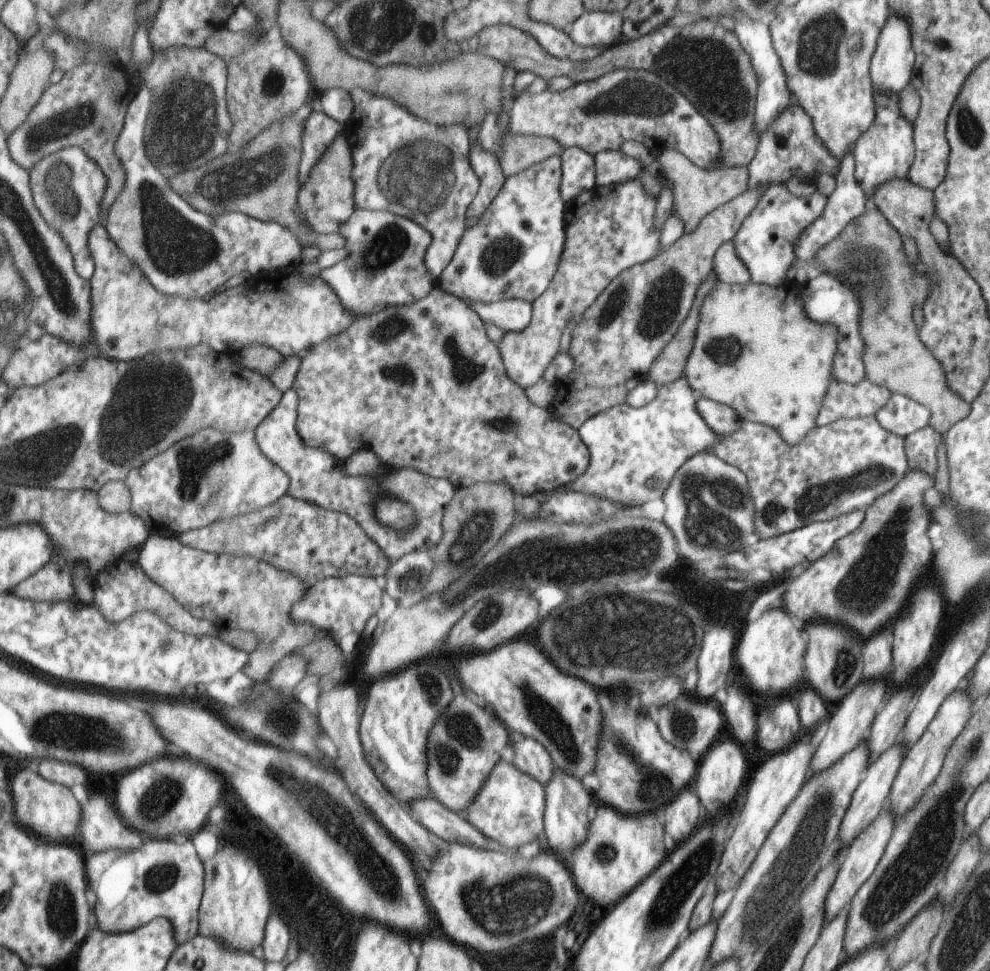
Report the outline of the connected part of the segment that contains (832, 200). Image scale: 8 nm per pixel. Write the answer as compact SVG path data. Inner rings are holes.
M848 152L844 158L842 158L840 163L840 170L838 171L838 176L836 180L836 189L832 192L831 196L824 199L821 206L822 216L818 220L814 220L802 234L800 238L796 240L794 244L794 254L796 254L796 261L807 262L814 260L814 254L818 252L823 246L826 246L828 242L832 242L834 238L838 236L858 216L863 214L868 205L866 203L866 194L864 190L860 188L856 177L855 177L855 160L853 152Z

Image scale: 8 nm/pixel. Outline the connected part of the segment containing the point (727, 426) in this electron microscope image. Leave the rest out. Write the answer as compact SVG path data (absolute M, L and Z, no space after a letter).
M699 396L696 408L718 436L730 436L743 424L743 419L733 408L715 400Z

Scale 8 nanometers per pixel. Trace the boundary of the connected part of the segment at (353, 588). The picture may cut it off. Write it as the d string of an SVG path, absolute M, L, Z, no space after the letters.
M360 574L328 578L309 588L306 598L292 610L292 618L296 624L312 624L320 630L330 632L349 659L359 648L358 642L366 622L380 608L382 594L384 590L374 578L364 578Z

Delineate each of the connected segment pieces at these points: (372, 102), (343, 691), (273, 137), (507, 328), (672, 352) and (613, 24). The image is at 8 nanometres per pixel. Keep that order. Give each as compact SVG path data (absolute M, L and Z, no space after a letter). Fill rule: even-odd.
M356 88L352 93L356 110L355 116L346 123L346 131L355 160L354 180L360 180L360 209L386 210L409 218L427 229L433 239L424 260L428 272L438 280L475 221L468 218L468 211L475 196L479 195L479 175L471 162L472 140L476 140L476 136L472 136L472 128L464 124L440 128L427 120L420 120L390 98L370 94L363 88Z
M348 677L344 679L342 684L336 685L329 692L322 692L318 700L318 717L321 727L326 733L327 740L334 742L332 744L332 752L338 752L338 768L344 772L348 784L355 791L356 796L367 806L374 816L382 822L382 826L392 834L392 838L396 838L402 846L406 846L412 854L414 852L424 852L424 856L432 856L434 850L446 850L448 843L438 838L434 833L430 832L426 826L422 825L414 814L407 810L406 806L400 804L390 790L384 786L376 778L374 770L370 770L368 760L366 760L366 752L360 744L360 734L358 734L358 724L360 724L360 716L362 716L362 708L360 708L360 692L354 686L354 682L348 684Z
M315 101L307 110L296 116L288 116L284 122L276 122L264 130L258 139L242 151L232 149L223 157L197 168L180 173L172 181L173 187L202 212L231 213L243 212L263 221L278 221L296 233L300 244L315 246L323 252L343 249L347 239L339 232L320 234L313 226L304 226L300 218L299 196L301 190L301 165L304 156L304 134L310 110L317 106ZM334 236L340 240L340 248L334 246Z
M498 300L492 304L482 302L468 303L485 323L500 328L501 334L507 332L522 332L531 323L534 304L524 300Z
M719 263L717 268L713 268L712 274L706 278L706 282L700 284L688 316L676 331L674 338L664 346L664 350L660 352L660 356L648 370L647 379L655 381L658 388L666 386L666 384L674 384L676 380L682 378L686 360L694 346L694 334L696 334L698 320L700 320L702 302L708 296L708 292L720 282L718 265Z
M584 11L569 27L569 35L576 44L584 47L604 44L610 47L621 40L623 16L600 11Z

